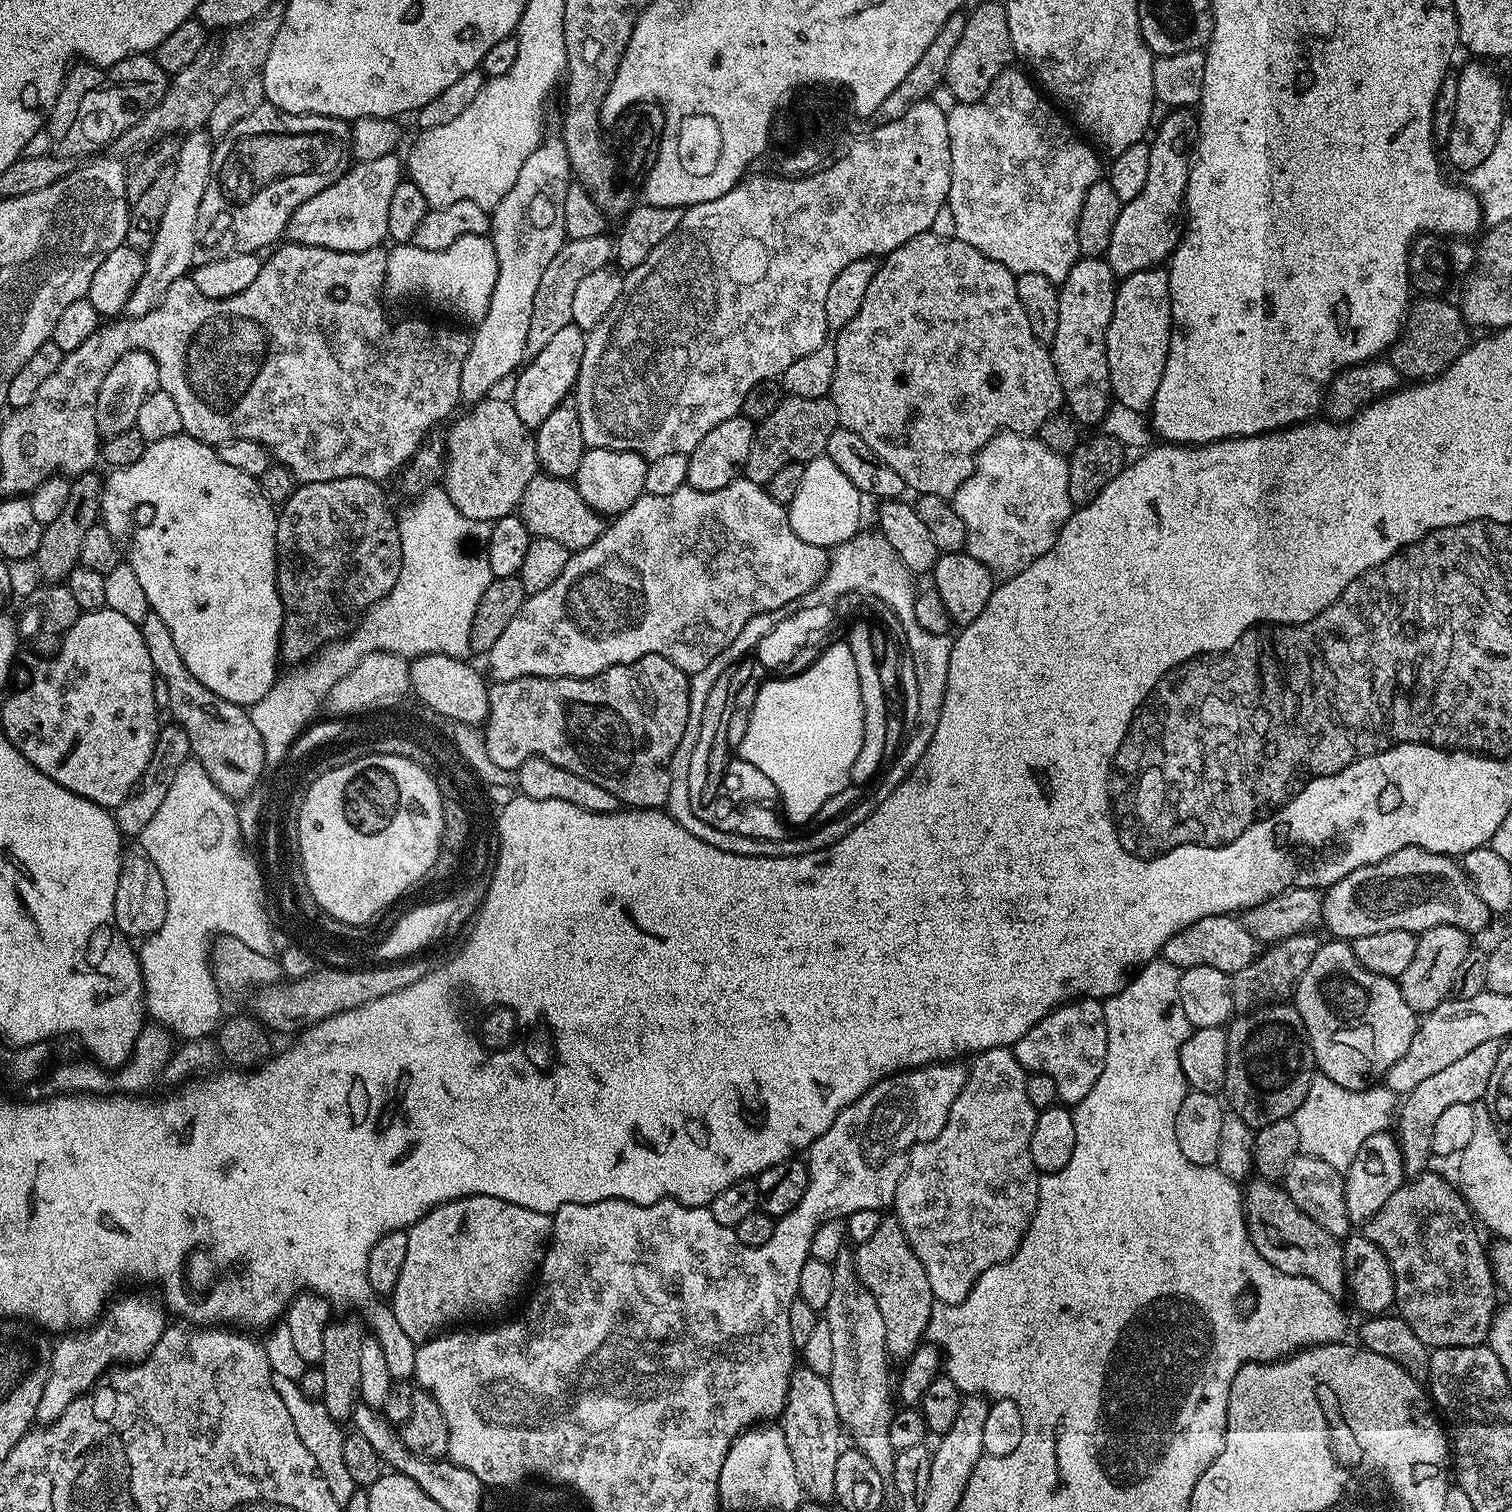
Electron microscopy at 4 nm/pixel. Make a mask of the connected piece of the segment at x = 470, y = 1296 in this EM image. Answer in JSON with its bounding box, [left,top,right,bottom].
[390,1196,552,1342]

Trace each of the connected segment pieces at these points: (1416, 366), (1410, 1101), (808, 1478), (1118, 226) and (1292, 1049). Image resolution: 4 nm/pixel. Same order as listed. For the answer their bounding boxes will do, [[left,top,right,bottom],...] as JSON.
[[1386,298,1470,382],[1394,1040,1501,1178],[780,1368,842,1501],[1106,108,1199,277],[1222,1002,1317,1130]]

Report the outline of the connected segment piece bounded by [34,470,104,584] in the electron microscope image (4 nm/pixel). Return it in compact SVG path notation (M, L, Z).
M99 471L82 472L72 480L70 494L66 498L66 506L58 513L54 522L44 525L42 542L38 542L35 554L41 579L45 583L63 583L67 581L70 570L80 563L82 554L82 537L90 526L100 520L100 491L104 488L104 480L99 476Z

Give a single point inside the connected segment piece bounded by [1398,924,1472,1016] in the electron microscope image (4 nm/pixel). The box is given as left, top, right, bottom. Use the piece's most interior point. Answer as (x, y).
(1427, 982)

